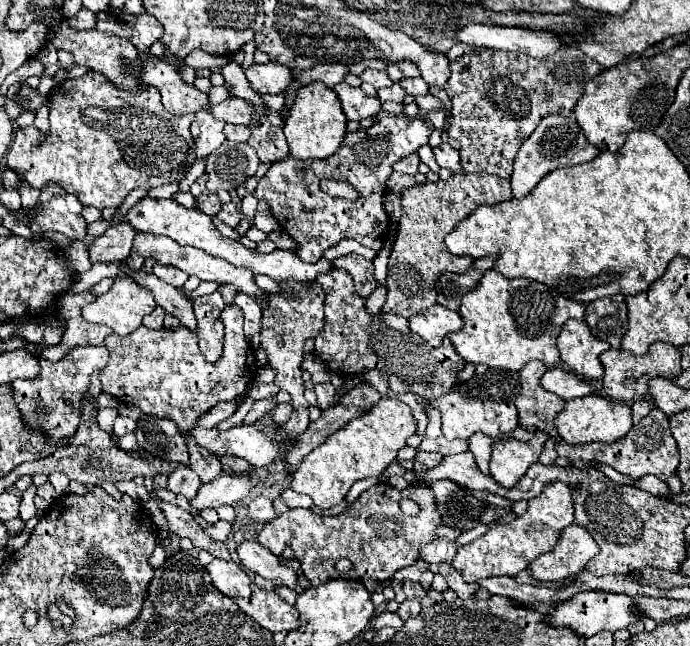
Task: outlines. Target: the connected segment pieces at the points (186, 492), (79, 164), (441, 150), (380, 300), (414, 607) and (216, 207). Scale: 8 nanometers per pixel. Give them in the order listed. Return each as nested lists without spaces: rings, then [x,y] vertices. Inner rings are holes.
[[[178,467],[170,477],[168,477],[168,489],[176,495],[184,495],[186,499],[194,499],[198,489],[200,489],[200,479],[198,475],[188,469],[188,467]]]
[[[88,71],[84,77],[80,79],[66,79],[64,83],[60,83],[56,87],[56,91],[50,95],[50,105],[54,105],[54,109],[50,107],[50,133],[48,135],[42,135],[38,133],[38,129],[30,129],[30,127],[22,127],[16,131],[16,137],[14,137],[14,145],[10,147],[8,155],[6,155],[6,165],[16,171],[18,175],[22,175],[32,187],[36,189],[44,189],[50,181],[58,183],[66,193],[72,193],[78,197],[78,201],[82,205],[94,205],[96,209],[106,209],[106,207],[120,207],[126,199],[126,195],[134,189],[134,187],[158,187],[158,185],[168,185],[168,183],[174,183],[174,181],[182,181],[186,177],[186,173],[190,171],[192,163],[196,161],[194,159],[194,139],[190,135],[190,123],[194,121],[194,113],[190,115],[174,115],[170,111],[164,109],[162,101],[160,101],[160,93],[156,87],[152,85],[146,85],[146,87],[140,87],[138,91],[126,91],[126,89],[118,89],[114,83],[110,83],[110,79],[102,77],[100,73],[96,71]]]
[[[440,143],[436,149],[434,149],[434,157],[438,161],[440,167],[444,169],[450,169],[452,173],[462,173],[462,165],[460,165],[460,155],[454,147],[450,147],[448,143]]]
[[[378,285],[376,291],[374,291],[374,293],[368,297],[368,301],[366,301],[366,307],[368,307],[370,315],[380,313],[380,309],[384,307],[384,301],[386,301],[386,289],[384,289],[382,285]]]
[[[406,599],[404,603],[400,603],[400,607],[398,607],[398,615],[406,621],[406,619],[410,619],[410,617],[414,617],[414,615],[418,615],[420,613],[420,599]]]
[[[204,191],[196,201],[198,201],[198,209],[206,215],[216,215],[220,211],[220,205],[222,205],[218,195],[210,193],[210,191]]]

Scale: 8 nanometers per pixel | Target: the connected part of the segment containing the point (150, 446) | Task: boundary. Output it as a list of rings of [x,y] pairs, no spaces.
[[[142,415],[138,421],[136,439],[138,447],[144,451],[152,451],[168,461],[190,465],[186,441],[172,419],[154,419],[154,415]]]

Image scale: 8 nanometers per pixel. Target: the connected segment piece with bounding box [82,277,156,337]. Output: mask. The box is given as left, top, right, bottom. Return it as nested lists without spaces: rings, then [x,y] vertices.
[[[118,277],[108,293],[82,309],[82,317],[96,325],[108,325],[116,335],[126,337],[142,325],[142,319],[154,307],[156,303],[150,291],[138,287],[130,277]]]

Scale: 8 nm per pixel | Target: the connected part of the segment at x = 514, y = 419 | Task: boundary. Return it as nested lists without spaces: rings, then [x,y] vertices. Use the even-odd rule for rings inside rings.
[[[450,391],[444,397],[430,401],[432,407],[440,409],[442,413],[442,433],[446,439],[468,439],[474,433],[484,433],[492,439],[502,439],[504,435],[510,435],[518,425],[518,411],[516,405],[506,403],[494,403],[494,401],[480,401],[480,399],[464,399],[460,393]]]

